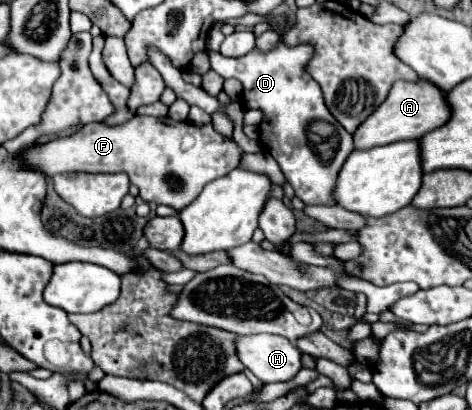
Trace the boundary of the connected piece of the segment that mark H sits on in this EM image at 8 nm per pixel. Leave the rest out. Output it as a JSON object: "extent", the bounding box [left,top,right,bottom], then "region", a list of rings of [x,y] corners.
{"extent":[236,336,302,384],"region":[[[240,336],[236,348],[244,366],[264,384],[292,380],[302,368],[302,352],[284,336]]]}

